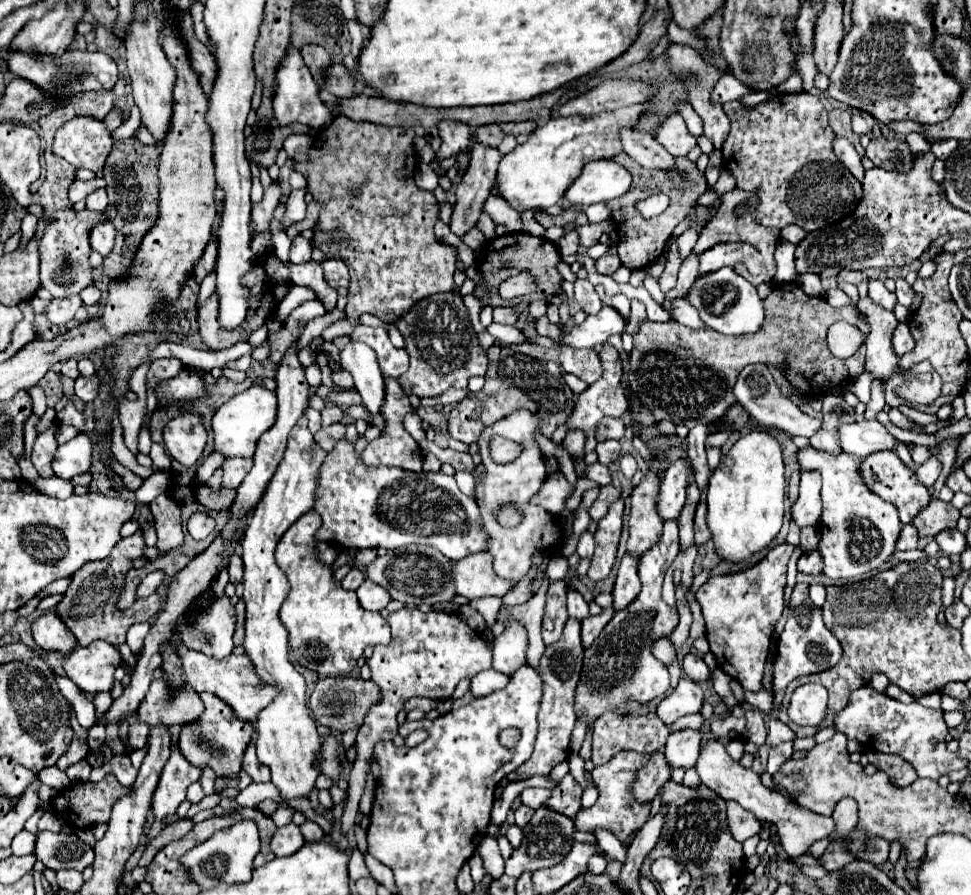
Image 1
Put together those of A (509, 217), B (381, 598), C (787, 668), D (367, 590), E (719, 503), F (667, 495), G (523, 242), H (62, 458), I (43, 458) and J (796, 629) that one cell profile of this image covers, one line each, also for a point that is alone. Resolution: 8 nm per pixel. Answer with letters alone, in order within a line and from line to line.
A
B D
C J
E
F
G
H
I

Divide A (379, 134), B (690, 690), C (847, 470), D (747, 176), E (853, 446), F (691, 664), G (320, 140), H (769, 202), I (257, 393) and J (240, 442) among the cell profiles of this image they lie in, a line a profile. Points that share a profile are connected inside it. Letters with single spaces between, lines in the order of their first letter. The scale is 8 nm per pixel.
A G
B
C
D H
E
F
I J

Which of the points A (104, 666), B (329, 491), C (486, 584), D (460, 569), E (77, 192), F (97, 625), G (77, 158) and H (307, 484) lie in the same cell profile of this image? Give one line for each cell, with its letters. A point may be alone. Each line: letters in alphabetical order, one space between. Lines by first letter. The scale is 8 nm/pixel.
A
B
C D
E
F
G
H

